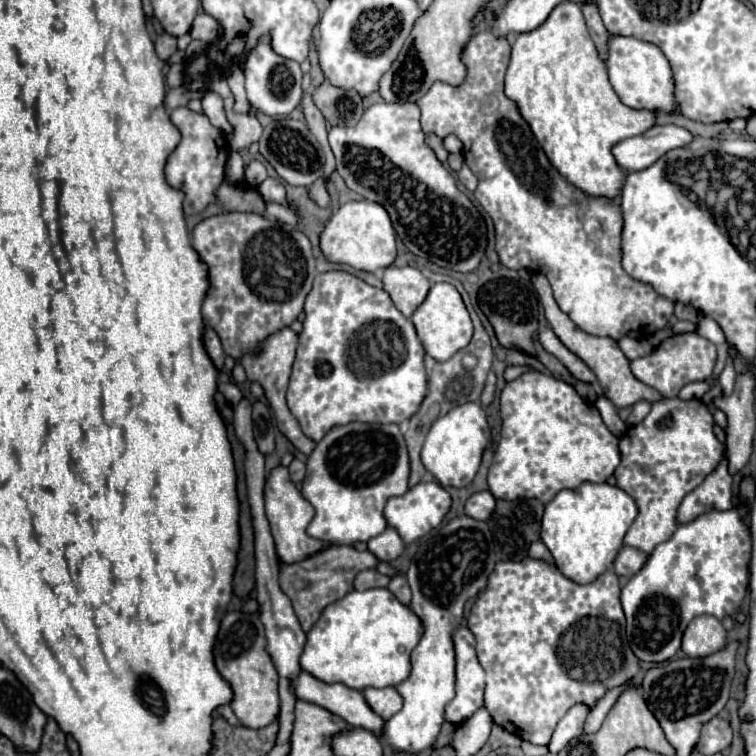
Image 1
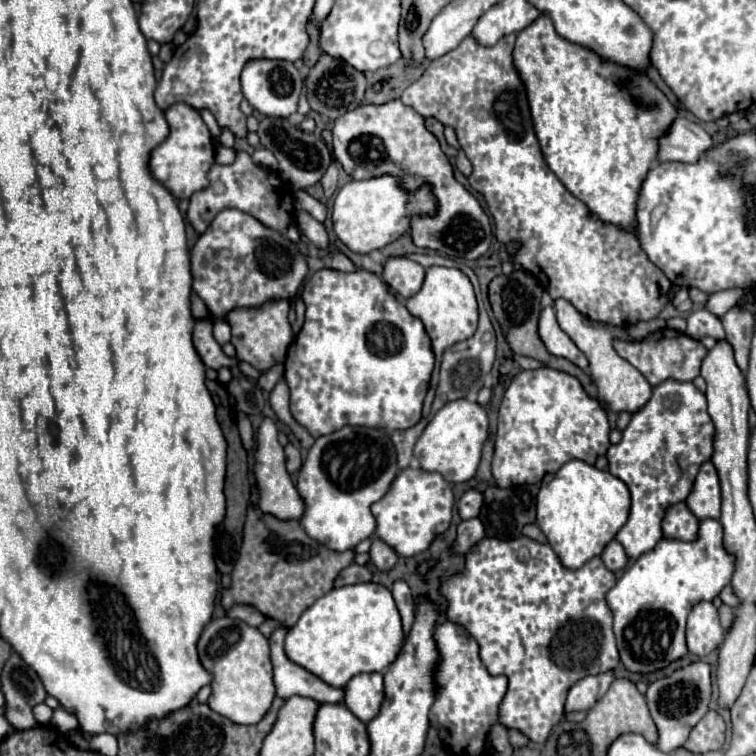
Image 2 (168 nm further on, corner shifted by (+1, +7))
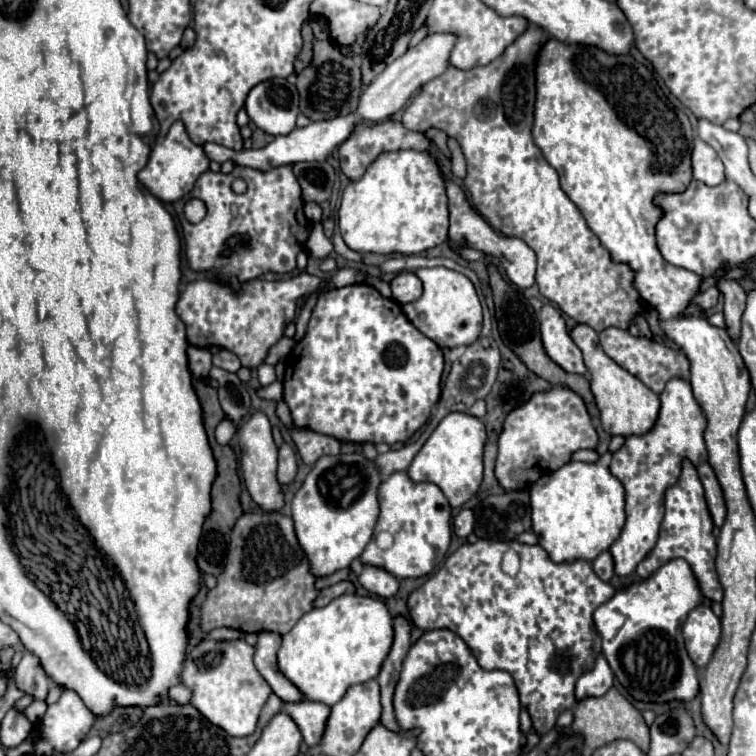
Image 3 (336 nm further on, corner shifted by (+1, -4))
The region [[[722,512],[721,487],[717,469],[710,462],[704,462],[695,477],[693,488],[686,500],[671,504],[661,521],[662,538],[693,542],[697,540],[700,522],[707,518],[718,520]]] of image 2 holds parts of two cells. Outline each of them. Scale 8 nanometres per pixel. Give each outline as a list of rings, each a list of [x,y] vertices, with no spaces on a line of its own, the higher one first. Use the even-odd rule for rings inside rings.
[[[704,462],[695,477],[693,488],[686,498],[686,504],[694,516],[701,521],[707,518],[718,520],[722,512],[721,487],[717,469],[710,462]]]
[[[686,500],[671,504],[661,521],[662,538],[693,542],[697,540],[701,519],[690,512]]]

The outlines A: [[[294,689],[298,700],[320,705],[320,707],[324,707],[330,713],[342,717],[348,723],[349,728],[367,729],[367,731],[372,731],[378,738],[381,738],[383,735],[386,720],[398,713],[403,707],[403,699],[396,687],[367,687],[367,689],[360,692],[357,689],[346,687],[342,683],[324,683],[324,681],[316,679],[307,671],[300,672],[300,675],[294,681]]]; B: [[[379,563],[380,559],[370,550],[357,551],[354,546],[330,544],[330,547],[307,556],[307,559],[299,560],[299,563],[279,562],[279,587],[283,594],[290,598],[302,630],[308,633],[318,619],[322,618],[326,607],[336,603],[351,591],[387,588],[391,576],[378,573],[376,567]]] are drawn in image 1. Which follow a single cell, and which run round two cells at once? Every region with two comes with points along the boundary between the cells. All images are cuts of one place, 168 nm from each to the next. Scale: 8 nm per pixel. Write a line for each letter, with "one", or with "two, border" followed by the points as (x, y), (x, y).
A: two, border (362, 692), (363, 698), (369, 707), (385, 720)
B: two, border (375, 568), (365, 568), (355, 578), (353, 581), (355, 589)

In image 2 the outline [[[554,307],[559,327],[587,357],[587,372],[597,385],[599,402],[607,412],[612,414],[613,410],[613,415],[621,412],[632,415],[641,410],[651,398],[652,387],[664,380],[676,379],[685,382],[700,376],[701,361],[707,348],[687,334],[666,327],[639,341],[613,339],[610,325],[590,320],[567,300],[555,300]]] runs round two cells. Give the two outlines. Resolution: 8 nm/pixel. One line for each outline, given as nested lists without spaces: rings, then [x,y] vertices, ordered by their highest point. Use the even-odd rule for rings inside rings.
[[[555,300],[554,307],[559,327],[587,357],[587,372],[594,384],[597,385],[599,402],[601,402],[602,407],[611,414],[611,410],[613,410],[613,415],[621,412],[629,412],[632,415],[641,410],[651,398],[652,386],[635,366],[617,354],[613,347],[610,325],[590,320],[567,300]]]
[[[668,327],[652,332],[639,341],[613,339],[613,347],[621,358],[625,358],[645,376],[652,387],[668,379],[693,381],[700,376],[701,361],[707,353],[707,348],[698,340],[673,329],[669,330]]]

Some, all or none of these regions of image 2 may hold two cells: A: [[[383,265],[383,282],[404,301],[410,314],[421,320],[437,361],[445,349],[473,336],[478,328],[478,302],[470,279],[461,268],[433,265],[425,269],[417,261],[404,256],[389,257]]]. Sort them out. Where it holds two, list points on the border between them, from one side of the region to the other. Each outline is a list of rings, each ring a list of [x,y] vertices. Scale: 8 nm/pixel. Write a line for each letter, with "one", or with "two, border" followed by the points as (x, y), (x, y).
A: two, border (426, 269), (420, 288), (413, 295), (403, 300)

